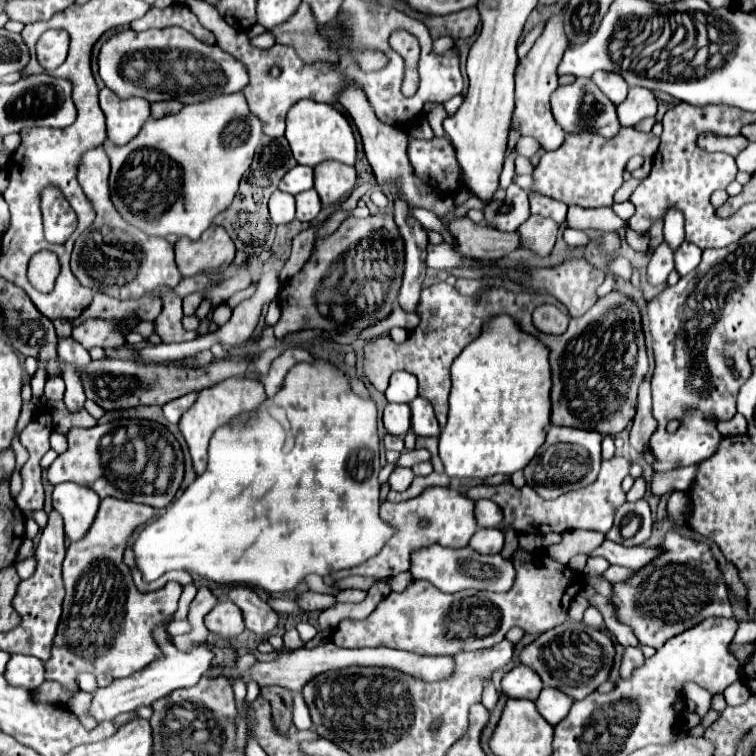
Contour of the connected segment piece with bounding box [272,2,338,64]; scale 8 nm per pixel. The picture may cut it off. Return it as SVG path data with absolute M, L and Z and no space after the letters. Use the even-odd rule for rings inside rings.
M302 2L296 16L292 16L292 20L288 20L288 24L284 24L286 36L278 36L278 28L274 28L272 34L276 36L278 44L292 46L304 64L326 62L326 60L330 64L338 62L338 58L336 58L338 54L326 44L324 36L320 36L316 18L306 2Z

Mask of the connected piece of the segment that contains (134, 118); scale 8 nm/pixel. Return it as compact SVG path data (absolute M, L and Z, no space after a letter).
M100 90L100 108L106 116L108 140L116 146L128 144L150 116L150 102L144 98L120 100L112 90Z

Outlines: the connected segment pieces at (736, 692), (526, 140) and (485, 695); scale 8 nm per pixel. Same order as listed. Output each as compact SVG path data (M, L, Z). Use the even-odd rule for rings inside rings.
M740 680L730 684L724 690L724 700L726 700L728 706L732 706L732 704L744 704L744 700L748 700L748 696L750 696L750 692L748 692L748 688L744 688L744 684L740 684Z
M522 136L518 140L518 144L516 144L516 152L520 156L526 156L526 158L532 158L538 152L538 148L540 148L540 144L534 138L530 138L530 136Z
M484 682L484 692L482 692L482 702L484 702L484 706L488 708L488 710L492 710L494 708L494 704L496 704L496 700L498 700L498 692L490 692L494 686L492 686L492 682L488 684L488 682Z

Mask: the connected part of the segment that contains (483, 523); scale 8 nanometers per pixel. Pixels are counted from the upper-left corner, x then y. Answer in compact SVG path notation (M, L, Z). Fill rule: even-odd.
M476 500L474 516L480 528L498 528L502 520L502 508L492 500Z

